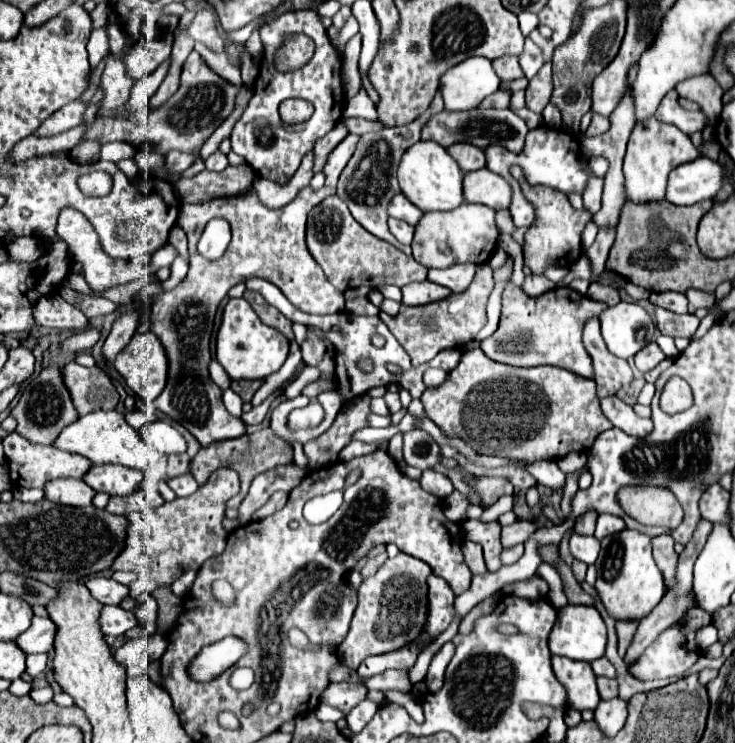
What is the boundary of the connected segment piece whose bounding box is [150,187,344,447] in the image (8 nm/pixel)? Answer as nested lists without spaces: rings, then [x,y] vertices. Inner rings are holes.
[[[250,187],[246,193],[236,197],[218,197],[202,203],[182,205],[178,225],[188,235],[190,271],[174,289],[158,293],[150,309],[150,331],[158,335],[170,361],[166,389],[158,395],[154,405],[162,413],[182,423],[202,443],[202,447],[222,439],[236,439],[246,433],[244,421],[228,413],[222,403],[222,389],[210,379],[208,373],[208,365],[212,361],[210,337],[214,315],[218,305],[234,285],[244,283],[246,279],[256,275],[274,283],[294,307],[306,313],[326,315],[344,311],[344,293],[338,293],[338,289],[328,283],[322,267],[318,267],[318,263],[314,261],[314,257],[310,257],[310,251],[306,249],[306,217],[312,207],[334,193],[336,189],[304,187],[286,207],[268,209],[258,199],[256,189]],[[214,217],[224,217],[230,223],[232,241],[222,259],[208,261],[198,255],[196,243],[206,221]]]

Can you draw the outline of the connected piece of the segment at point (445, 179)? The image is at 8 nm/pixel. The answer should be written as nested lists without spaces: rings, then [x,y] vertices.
[[[418,141],[402,157],[398,169],[398,183],[402,193],[424,213],[426,211],[452,211],[464,203],[462,191],[464,173],[448,151],[436,141]]]

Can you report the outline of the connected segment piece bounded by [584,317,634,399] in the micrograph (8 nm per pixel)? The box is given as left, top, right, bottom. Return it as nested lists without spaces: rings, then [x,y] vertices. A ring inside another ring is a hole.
[[[594,317],[584,327],[584,345],[594,361],[594,381],[598,385],[598,397],[612,397],[616,391],[634,379],[628,361],[614,357],[602,341],[599,317]]]

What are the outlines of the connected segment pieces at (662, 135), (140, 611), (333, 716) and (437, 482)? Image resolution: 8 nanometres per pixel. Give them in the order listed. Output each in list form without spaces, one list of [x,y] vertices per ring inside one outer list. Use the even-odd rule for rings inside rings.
[[[654,117],[638,123],[630,135],[628,151],[624,157],[624,189],[626,189],[626,201],[646,203],[646,201],[662,201],[666,199],[666,185],[668,175],[672,169],[676,169],[682,163],[694,161],[698,157],[698,149],[692,145],[690,137],[684,135],[678,127],[666,125]]]
[[[150,596],[144,603],[139,603],[135,615],[141,624],[148,626],[148,636],[156,632],[156,619],[158,617],[158,606],[155,598]]]
[[[318,705],[318,709],[316,709],[316,715],[320,715],[320,719],[322,721],[340,721],[340,719],[344,719],[344,713],[340,713],[338,709],[334,709],[334,707],[330,707],[330,705]]]
[[[434,469],[422,471],[420,485],[422,485],[422,489],[426,489],[428,493],[438,495],[438,497],[448,497],[452,493],[452,489],[454,489],[452,481],[446,475],[442,475],[442,473],[434,471]]]

